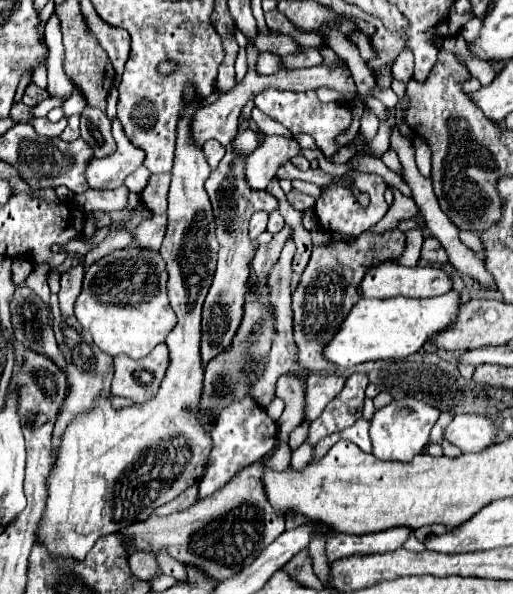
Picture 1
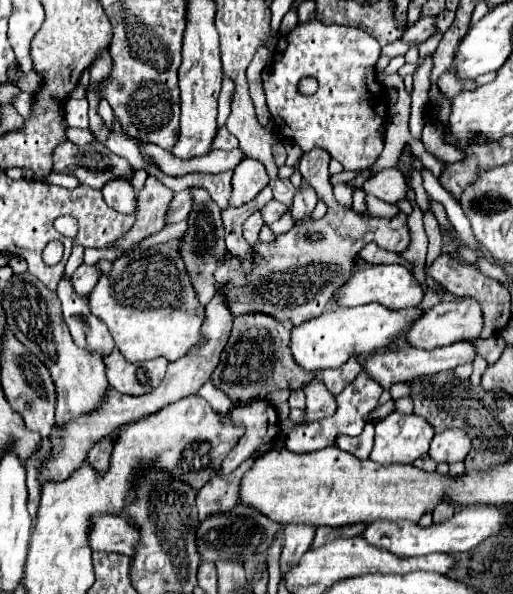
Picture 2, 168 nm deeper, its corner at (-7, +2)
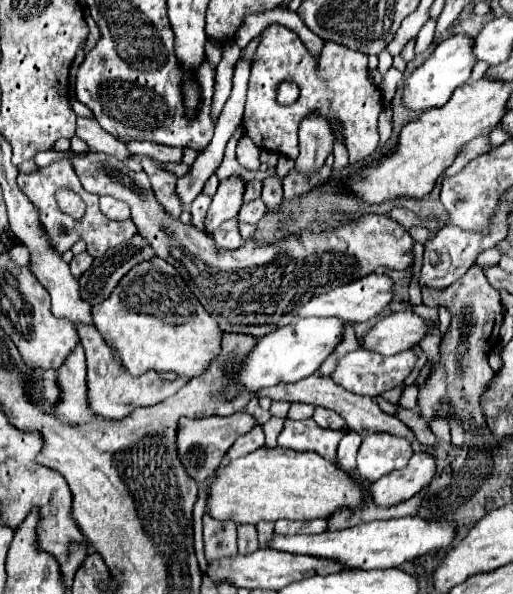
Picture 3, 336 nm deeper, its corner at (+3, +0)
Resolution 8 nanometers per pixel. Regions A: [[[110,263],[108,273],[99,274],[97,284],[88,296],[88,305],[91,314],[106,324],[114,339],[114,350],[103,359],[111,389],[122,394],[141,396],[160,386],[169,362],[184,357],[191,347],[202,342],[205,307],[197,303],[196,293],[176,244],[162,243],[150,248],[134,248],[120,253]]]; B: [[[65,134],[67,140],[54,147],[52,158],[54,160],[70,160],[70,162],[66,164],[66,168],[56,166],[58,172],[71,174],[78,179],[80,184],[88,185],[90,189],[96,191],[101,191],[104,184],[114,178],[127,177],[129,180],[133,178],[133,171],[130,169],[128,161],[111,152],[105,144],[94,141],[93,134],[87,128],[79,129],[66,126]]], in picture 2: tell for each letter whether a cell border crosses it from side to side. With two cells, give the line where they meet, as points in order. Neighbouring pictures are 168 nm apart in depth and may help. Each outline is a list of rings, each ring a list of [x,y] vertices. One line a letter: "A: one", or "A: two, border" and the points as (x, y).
A: two, border (115, 347), (131, 362), (150, 359), (158, 355), (163, 355), (169, 361)
B: two, border (67, 139), (79, 145), (93, 141)

